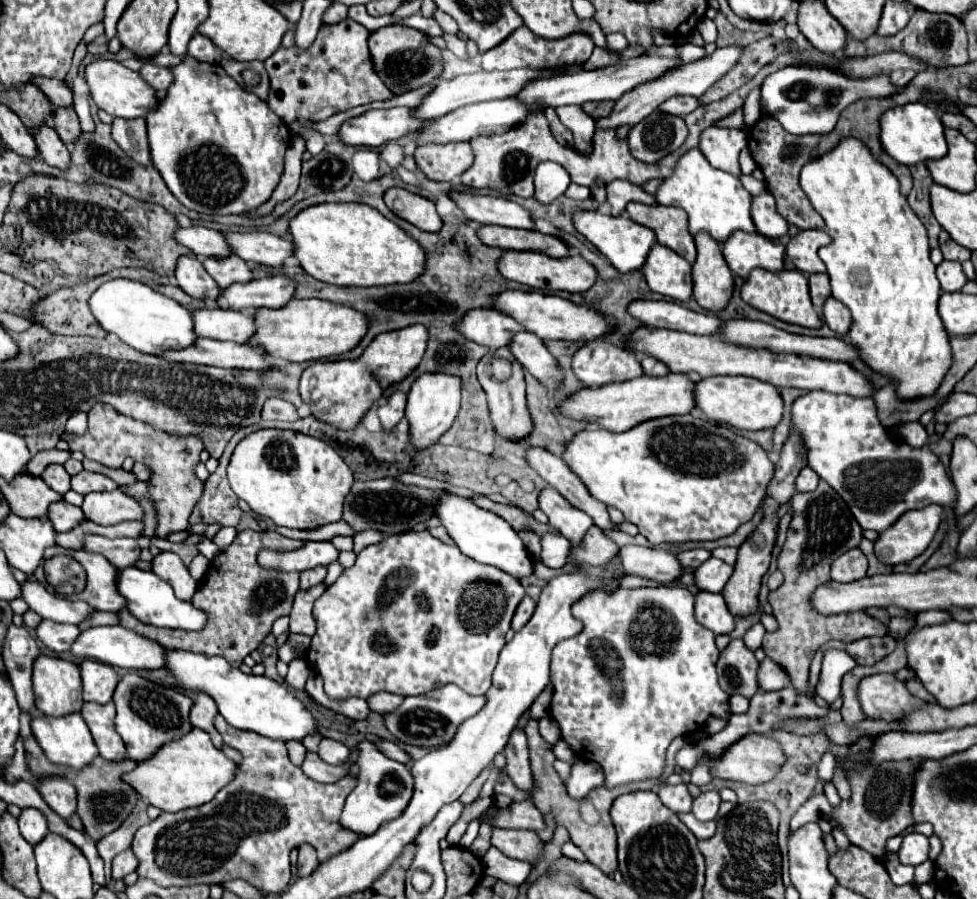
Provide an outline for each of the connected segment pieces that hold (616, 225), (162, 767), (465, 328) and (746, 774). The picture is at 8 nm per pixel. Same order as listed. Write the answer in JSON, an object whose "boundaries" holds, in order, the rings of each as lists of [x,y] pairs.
{"boundaries":[[[[578,210],[572,216],[574,228],[588,240],[592,242],[608,260],[614,268],[618,268],[620,272],[630,272],[630,270],[640,270],[652,244],[654,244],[654,232],[646,226],[640,226],[636,222],[632,222],[630,218],[622,218],[622,216],[606,216],[600,214],[596,210]]],[[[192,728],[182,738],[166,742],[166,746],[162,746],[162,750],[152,754],[148,760],[136,762],[136,768],[126,772],[122,780],[130,784],[142,796],[142,800],[160,808],[162,812],[180,812],[210,802],[234,780],[236,768],[236,762],[226,758],[222,750],[210,742],[206,732]]],[[[490,308],[470,310],[470,314],[466,314],[466,318],[458,324],[458,330],[470,340],[488,346],[490,350],[498,350],[502,346],[510,346],[514,334],[524,332],[524,326],[512,316]]],[[[750,734],[750,736],[744,736],[740,742],[736,742],[734,746],[730,746],[722,754],[722,758],[710,760],[708,756],[704,756],[702,762],[708,762],[714,778],[726,778],[726,780],[736,780],[736,782],[756,786],[756,784],[770,782],[770,778],[774,778],[774,774],[778,774],[780,766],[786,762],[786,756],[784,756],[780,744],[772,736]]]]}

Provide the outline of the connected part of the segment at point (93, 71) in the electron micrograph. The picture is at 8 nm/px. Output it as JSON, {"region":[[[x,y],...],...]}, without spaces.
{"region":[[[96,60],[86,66],[86,82],[90,86],[90,94],[100,110],[106,110],[112,116],[120,116],[126,120],[146,118],[150,110],[158,108],[156,90],[142,80],[142,76],[134,70],[128,70],[116,60]]]}

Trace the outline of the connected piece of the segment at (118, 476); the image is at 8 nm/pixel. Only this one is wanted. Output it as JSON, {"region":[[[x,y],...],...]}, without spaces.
{"region":[[[86,458],[82,460],[82,464],[84,464],[84,470],[92,470],[92,472],[98,472],[98,474],[104,474],[104,476],[112,478],[118,486],[128,486],[128,484],[134,484],[134,482],[136,482],[134,474],[132,474],[132,472],[126,472],[126,470],[122,470],[122,468],[114,470],[114,468],[102,466],[102,464],[92,462],[92,460],[86,460]]]}

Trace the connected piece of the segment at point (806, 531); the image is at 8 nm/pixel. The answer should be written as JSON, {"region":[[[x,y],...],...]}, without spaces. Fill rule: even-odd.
{"region":[[[820,480],[818,488],[814,492],[796,494],[792,498],[792,524],[788,530],[786,544],[778,556],[778,570],[784,574],[784,584],[770,592],[768,602],[772,604],[772,614],[778,622],[778,630],[764,636],[762,650],[768,658],[772,658],[790,678],[790,686],[798,694],[808,694],[808,666],[814,656],[814,652],[826,644],[828,640],[840,640],[840,642],[856,642],[860,638],[870,636],[886,636],[888,628],[868,616],[864,610],[858,612],[842,612],[834,616],[818,614],[810,600],[814,590],[820,584],[830,582],[830,564],[842,556],[844,552],[856,548],[862,540],[862,528],[852,518],[850,508],[846,502],[836,494],[834,488],[830,488],[824,480]]]}

